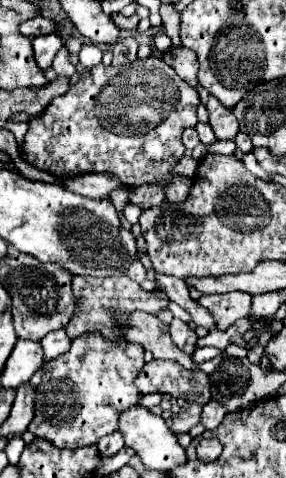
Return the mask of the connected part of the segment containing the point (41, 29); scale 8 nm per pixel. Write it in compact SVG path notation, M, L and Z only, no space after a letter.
M32 17L28 21L22 21L18 25L20 35L46 35L46 33L54 33L54 21L46 19L46 17Z

